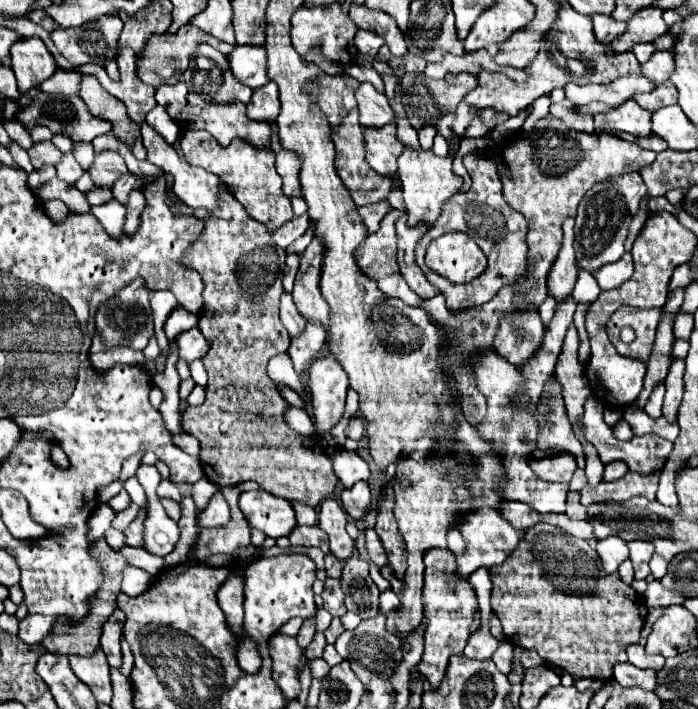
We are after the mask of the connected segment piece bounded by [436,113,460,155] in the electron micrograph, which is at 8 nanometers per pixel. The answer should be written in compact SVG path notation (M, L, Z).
M448 113L448 115L444 115L444 117L440 117L438 119L438 133L444 137L444 139L448 139L450 141L450 153L452 155L456 155L458 153L458 135L452 131L452 123L454 123L454 117L456 117L456 113Z

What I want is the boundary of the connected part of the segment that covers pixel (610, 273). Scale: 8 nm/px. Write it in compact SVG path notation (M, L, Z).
M625 252L618 263L610 263L606 267L600 267L592 275L596 277L602 291L614 289L622 285L632 276L632 256Z

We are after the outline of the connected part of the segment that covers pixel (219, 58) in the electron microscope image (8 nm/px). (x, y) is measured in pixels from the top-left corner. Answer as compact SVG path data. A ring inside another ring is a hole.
M200 45L194 57L190 59L190 65L184 73L184 83L188 85L188 97L186 97L188 103L196 107L208 107L210 103L236 103L236 101L248 105L252 97L252 89L240 85L238 79L230 73L226 55L208 45Z

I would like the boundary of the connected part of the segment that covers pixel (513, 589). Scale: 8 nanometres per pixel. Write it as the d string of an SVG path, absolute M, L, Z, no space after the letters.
M536 525L528 533L530 535L522 539L520 547L514 549L504 563L492 567L494 589L490 603L502 621L508 643L534 649L544 661L564 669L574 679L610 679L614 663L626 661L626 647L640 639L640 629L648 613L646 607L640 607L640 595L630 585L624 585L618 573L608 575L602 569L592 541L578 539L552 525Z

